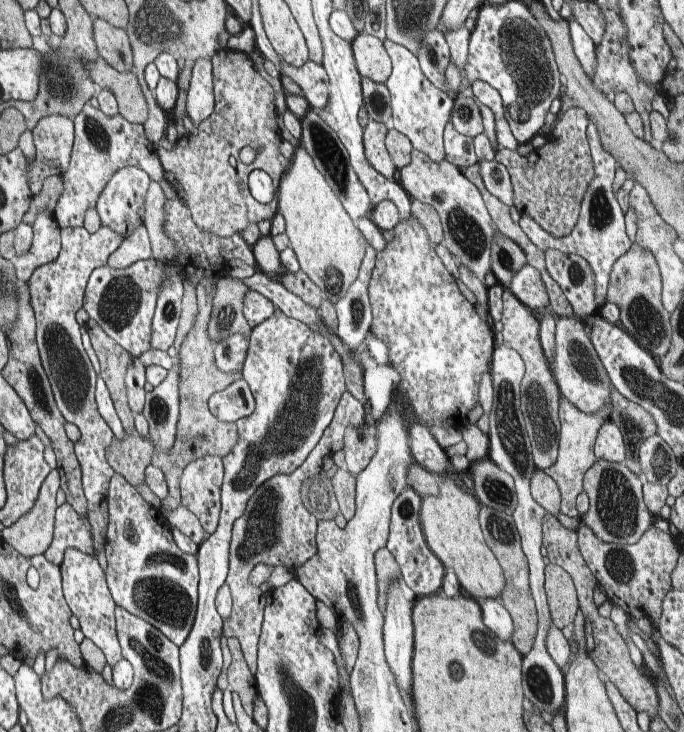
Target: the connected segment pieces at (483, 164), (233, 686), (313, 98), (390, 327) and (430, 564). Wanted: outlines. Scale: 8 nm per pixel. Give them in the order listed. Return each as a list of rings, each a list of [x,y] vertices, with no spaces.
[[[496,159],[479,160],[477,163],[480,166],[480,175],[482,176],[484,187],[488,192],[509,207],[514,205],[511,178],[506,166]]]
[[[227,638],[227,645],[231,652],[231,663],[226,673],[230,689],[238,692],[246,714],[253,716],[254,698],[257,694],[256,678],[248,668],[238,638]]]
[[[284,59],[280,62],[279,72],[292,80],[303,90],[302,95],[314,110],[324,110],[328,106],[329,76],[323,65],[308,61],[302,67],[288,64]]]
[[[410,216],[406,220],[400,221],[393,229],[393,240],[388,241],[383,250],[376,252],[378,258],[376,259],[375,270],[371,274],[370,301],[371,312],[374,314],[374,322],[371,323],[371,334],[378,336],[386,344],[390,364],[396,369],[401,378],[397,390],[401,398],[404,399],[405,406],[409,408],[409,412],[413,415],[414,419],[420,423],[424,423],[429,429],[433,426],[446,428],[446,430],[454,427],[459,432],[462,432],[462,428],[466,427],[469,423],[469,415],[475,410],[476,402],[478,402],[478,382],[480,382],[480,376],[488,370],[488,364],[492,360],[492,332],[490,332],[488,324],[476,314],[476,308],[460,294],[458,284],[454,280],[454,274],[446,268],[437,252],[437,246],[426,234],[426,230],[424,230],[424,226],[419,218]]]
[[[410,485],[404,488],[391,511],[390,538],[386,546],[398,563],[403,581],[414,593],[416,599],[436,595],[440,586],[443,586],[442,576],[444,576],[443,561],[431,551],[424,536],[423,526],[420,526],[422,515],[420,504],[423,502],[420,502],[420,495],[415,488]]]

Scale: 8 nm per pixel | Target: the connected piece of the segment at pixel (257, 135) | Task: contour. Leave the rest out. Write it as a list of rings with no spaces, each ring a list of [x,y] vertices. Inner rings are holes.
[[[224,48],[218,55],[213,54],[211,63],[215,71],[215,111],[197,126],[198,134],[186,133],[179,139],[175,139],[174,148],[171,150],[158,147],[160,160],[164,160],[164,170],[172,172],[176,177],[176,182],[182,185],[186,192],[186,204],[191,209],[191,216],[194,218],[199,228],[212,232],[216,236],[230,238],[235,234],[241,234],[262,220],[272,220],[278,212],[279,201],[274,198],[269,204],[261,204],[252,196],[248,189],[248,180],[252,180],[252,172],[264,170],[273,180],[273,184],[278,190],[280,179],[291,166],[288,160],[280,152],[280,134],[278,134],[278,124],[276,124],[276,106],[274,106],[274,90],[272,86],[254,70],[252,59],[247,53],[233,51]],[[245,146],[250,146],[256,150],[256,157],[251,164],[244,164],[240,159],[240,150]]]

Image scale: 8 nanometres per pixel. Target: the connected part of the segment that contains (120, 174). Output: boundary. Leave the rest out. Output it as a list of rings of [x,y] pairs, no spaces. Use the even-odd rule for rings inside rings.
[[[122,168],[112,177],[106,190],[96,203],[102,226],[113,228],[120,236],[130,236],[136,228],[144,226],[144,198],[148,194],[151,178],[141,168]]]

